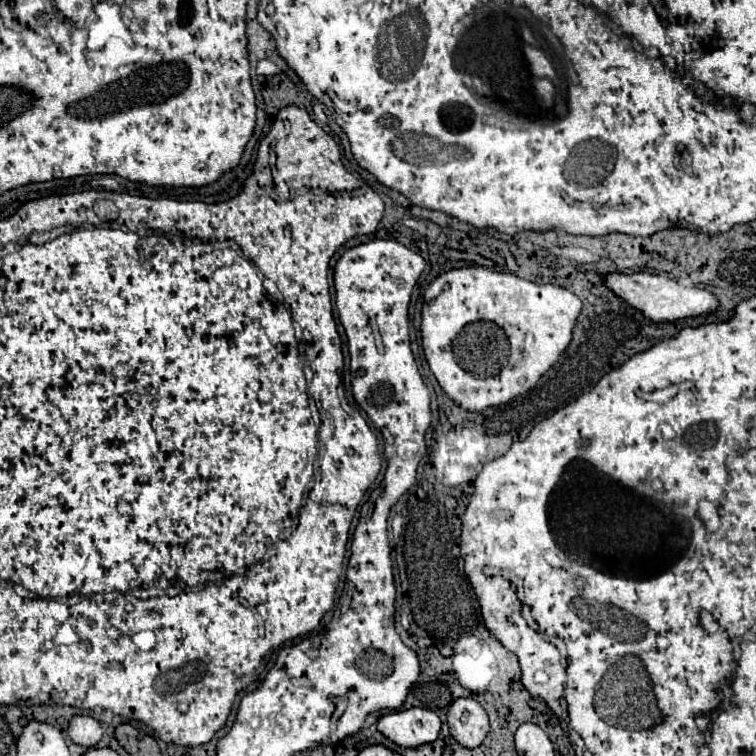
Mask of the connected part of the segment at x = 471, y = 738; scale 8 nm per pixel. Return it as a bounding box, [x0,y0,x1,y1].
[447,698,489,748]

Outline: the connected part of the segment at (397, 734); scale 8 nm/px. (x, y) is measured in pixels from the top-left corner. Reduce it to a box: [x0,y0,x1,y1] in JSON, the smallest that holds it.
[377,708,441,748]

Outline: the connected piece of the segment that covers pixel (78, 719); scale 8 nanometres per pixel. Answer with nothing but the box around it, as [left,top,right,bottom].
[67,714,103,748]

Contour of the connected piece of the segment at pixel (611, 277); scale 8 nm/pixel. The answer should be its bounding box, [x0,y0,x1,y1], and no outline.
[603,272,717,322]

